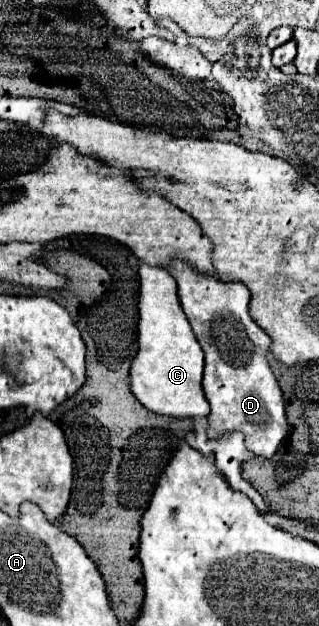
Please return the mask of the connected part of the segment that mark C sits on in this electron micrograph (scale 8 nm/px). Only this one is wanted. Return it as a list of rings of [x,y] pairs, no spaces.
[[[141,263],[141,291],[139,291],[139,351],[131,363],[131,391],[133,395],[153,413],[169,415],[169,417],[207,417],[209,401],[203,393],[203,349],[197,343],[191,325],[181,309],[181,301],[177,295],[177,281],[171,277],[167,269],[151,267]]]

